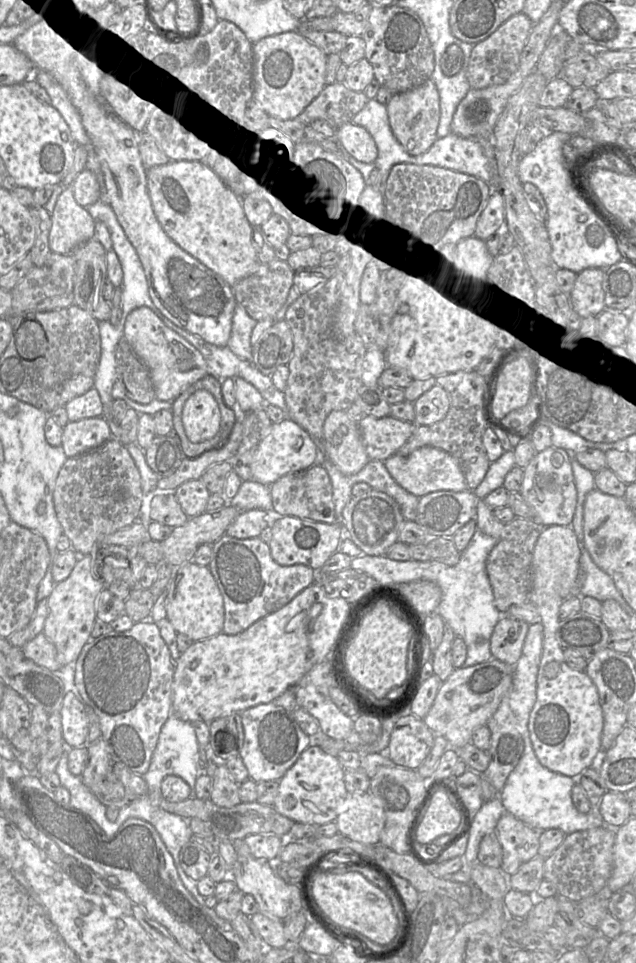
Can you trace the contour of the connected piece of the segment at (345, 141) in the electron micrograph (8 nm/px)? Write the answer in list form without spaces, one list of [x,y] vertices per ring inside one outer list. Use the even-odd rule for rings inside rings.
[[[352,122],[336,129],[334,139],[344,152],[359,162],[374,163],[378,157],[376,144],[369,132]]]

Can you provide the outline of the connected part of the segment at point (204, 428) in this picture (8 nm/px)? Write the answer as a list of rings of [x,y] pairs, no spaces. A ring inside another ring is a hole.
[[[206,390],[194,392],[183,406],[182,423],[191,444],[199,444],[215,436],[220,420],[218,404]]]

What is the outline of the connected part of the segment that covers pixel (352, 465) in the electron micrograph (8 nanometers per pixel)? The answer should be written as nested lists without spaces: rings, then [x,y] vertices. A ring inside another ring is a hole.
[[[332,411],[323,425],[324,454],[344,475],[357,474],[370,461],[358,424],[346,411]]]

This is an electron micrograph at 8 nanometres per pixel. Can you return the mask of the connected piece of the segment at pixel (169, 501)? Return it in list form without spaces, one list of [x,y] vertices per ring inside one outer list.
[[[155,488],[155,495],[150,502],[150,519],[175,528],[184,525],[188,517],[178,504],[174,491],[162,491]]]

